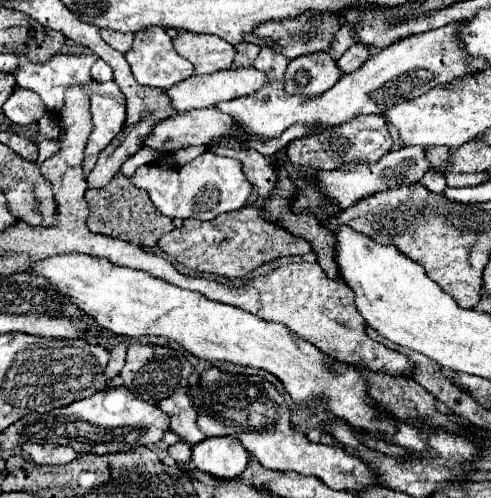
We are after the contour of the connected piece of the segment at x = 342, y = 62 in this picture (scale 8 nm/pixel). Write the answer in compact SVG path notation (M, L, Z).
M355 43L349 51L345 51L345 55L343 55L341 59L337 59L337 67L341 69L343 75L345 75L345 73L353 73L353 71L357 71L369 57L371 57L371 51L369 51L365 45Z

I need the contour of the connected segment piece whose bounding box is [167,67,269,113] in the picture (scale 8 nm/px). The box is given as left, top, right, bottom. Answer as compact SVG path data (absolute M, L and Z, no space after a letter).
M245 67L245 69L225 69L225 71L213 71L209 75L193 75L173 87L167 89L167 97L171 99L171 105L177 113L185 113L191 109L205 109L205 107L213 107L219 101L231 101L243 95L251 95L255 91L259 91L265 83L269 81L269 77L255 69L255 67Z

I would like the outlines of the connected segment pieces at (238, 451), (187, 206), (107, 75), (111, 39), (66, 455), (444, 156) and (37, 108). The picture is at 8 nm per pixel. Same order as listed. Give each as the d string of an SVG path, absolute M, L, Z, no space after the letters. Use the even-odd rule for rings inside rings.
M211 437L193 445L191 461L199 471L217 479L233 479L245 471L249 455L233 437Z
M209 151L183 167L161 169L157 165L143 165L133 173L131 183L135 187L143 187L149 193L151 201L155 203L157 211L163 213L165 217L171 217L171 219L193 217L201 221L215 219L221 213L241 209L247 203L253 189L253 185L247 181L243 173L243 165L239 159L215 155Z
M97 59L97 61L95 61L91 75L93 75L93 79L95 79L95 81L101 81L101 83L103 83L103 81L111 81L111 79L113 79L113 71L111 71L111 67L109 67L103 59Z
M103 29L101 37L107 41L107 45L111 45L113 49L117 49L121 53L127 53L127 49L131 49L131 45L133 45L133 35L131 33L117 33L117 31Z
M25 445L25 451L37 465L67 465L77 453L69 445Z
M427 147L427 159L431 161L431 165L435 169L443 169L447 165L447 161L449 161L449 155L451 153L445 147Z
M15 87L11 97L3 105L3 113L13 123L33 125L43 117L43 113L47 113L47 109L45 109L45 103L41 101L41 97L37 97L37 93Z

